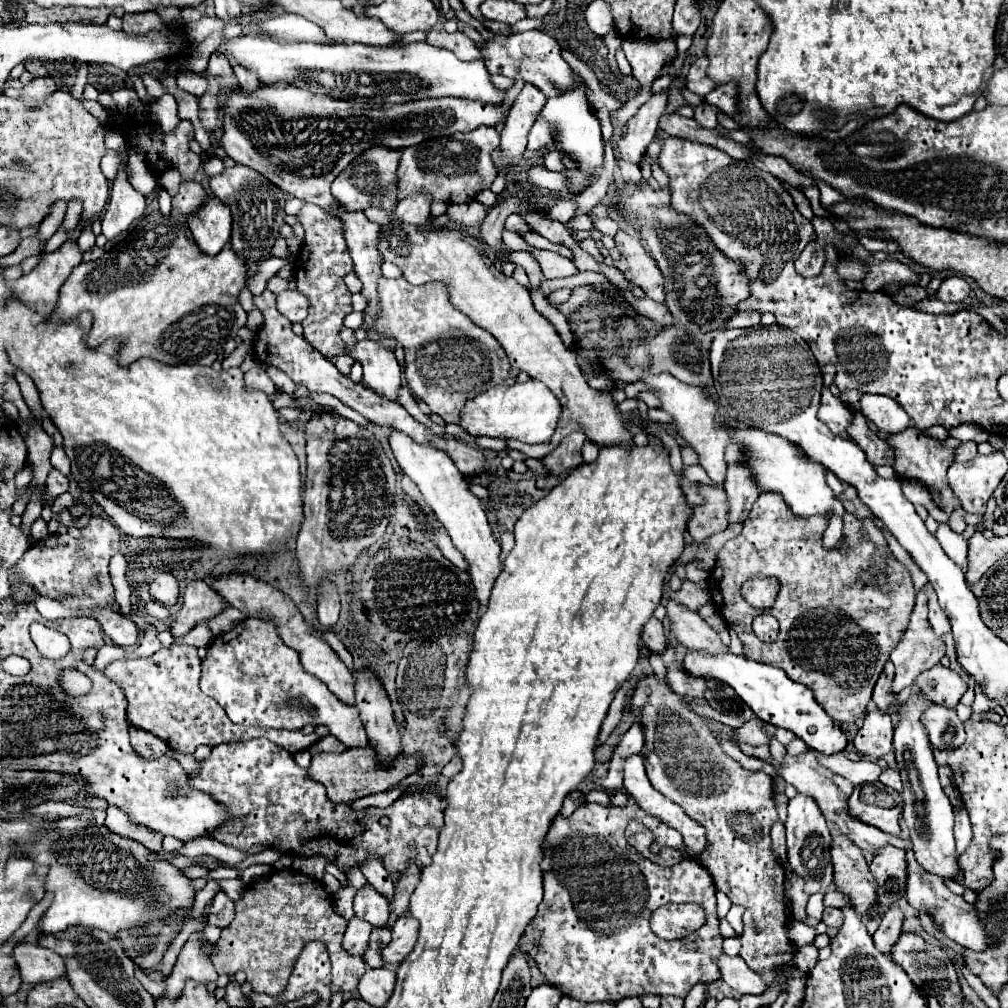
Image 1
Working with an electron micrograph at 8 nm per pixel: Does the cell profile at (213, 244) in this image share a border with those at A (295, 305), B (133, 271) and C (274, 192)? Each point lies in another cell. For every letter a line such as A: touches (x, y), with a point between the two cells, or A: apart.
A: apart
B: touches (207, 252)
C: touches (231, 215)

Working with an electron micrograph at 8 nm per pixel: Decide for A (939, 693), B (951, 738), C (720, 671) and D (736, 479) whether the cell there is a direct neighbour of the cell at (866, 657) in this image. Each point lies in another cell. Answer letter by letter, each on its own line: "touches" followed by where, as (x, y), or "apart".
A: apart
B: apart
C: touches (797, 683)
D: touches (751, 507)

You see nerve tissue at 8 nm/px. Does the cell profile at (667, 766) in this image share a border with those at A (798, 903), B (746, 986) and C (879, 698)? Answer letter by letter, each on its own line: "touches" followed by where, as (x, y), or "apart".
A: touches (784, 898)
B: touches (753, 970)
C: apart

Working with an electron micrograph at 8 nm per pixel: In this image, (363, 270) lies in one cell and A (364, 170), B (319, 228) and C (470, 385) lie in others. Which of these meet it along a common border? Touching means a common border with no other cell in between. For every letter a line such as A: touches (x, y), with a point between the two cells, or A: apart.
A: touches (348, 211)
B: touches (345, 242)
C: touches (376, 286)

